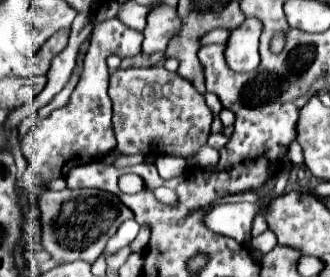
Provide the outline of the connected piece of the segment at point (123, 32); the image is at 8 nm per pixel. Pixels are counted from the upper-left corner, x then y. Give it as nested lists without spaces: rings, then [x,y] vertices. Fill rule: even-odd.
[[[106,19],[94,23],[90,49],[84,57],[82,77],[62,109],[54,109],[46,119],[38,121],[28,135],[22,137],[20,147],[28,157],[28,169],[18,179],[18,189],[36,191],[46,189],[52,179],[66,177],[74,165],[92,163],[108,155],[114,149],[114,129],[112,129],[112,101],[108,97],[108,67],[106,57],[118,55],[121,59],[134,57],[140,53],[142,33],[126,27],[118,19]]]

